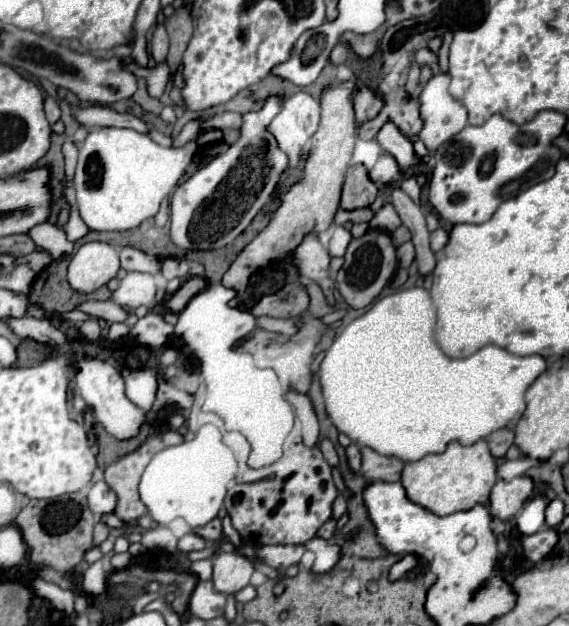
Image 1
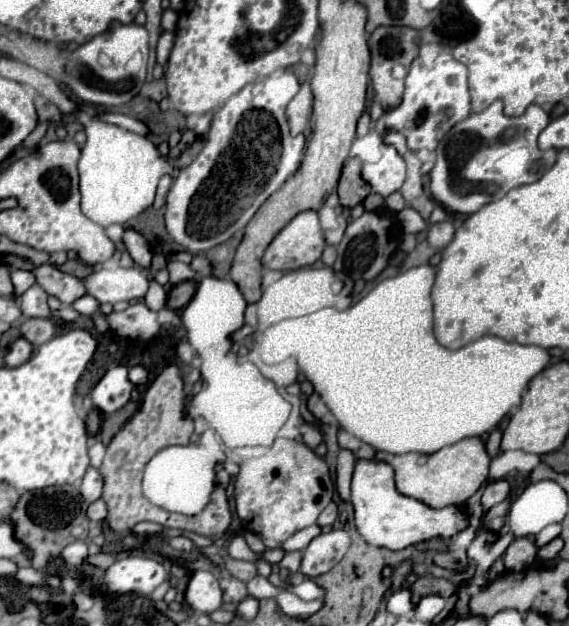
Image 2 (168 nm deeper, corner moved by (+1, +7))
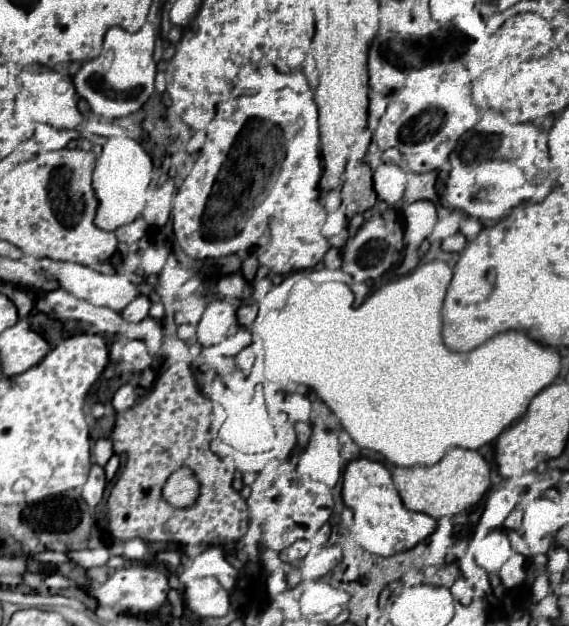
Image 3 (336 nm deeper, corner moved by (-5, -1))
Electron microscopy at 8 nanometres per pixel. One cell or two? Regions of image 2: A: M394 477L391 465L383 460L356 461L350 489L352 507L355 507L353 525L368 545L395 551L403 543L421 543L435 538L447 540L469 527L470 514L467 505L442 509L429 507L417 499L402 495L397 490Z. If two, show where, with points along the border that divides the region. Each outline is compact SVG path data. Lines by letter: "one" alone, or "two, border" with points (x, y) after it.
A: one

